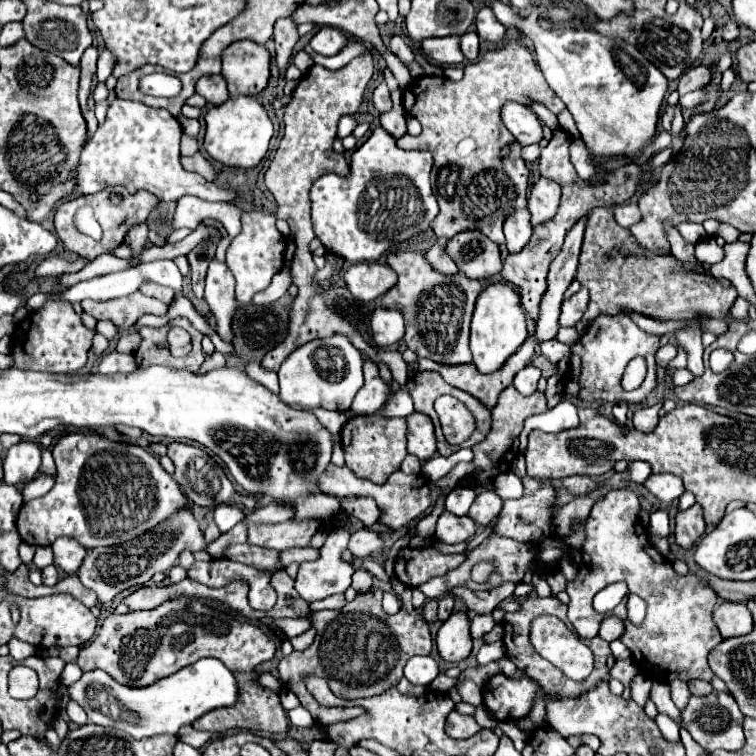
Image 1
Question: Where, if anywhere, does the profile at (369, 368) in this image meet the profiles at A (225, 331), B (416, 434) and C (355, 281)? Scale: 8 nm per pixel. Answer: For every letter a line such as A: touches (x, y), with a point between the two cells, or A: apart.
A: apart
B: apart
C: apart

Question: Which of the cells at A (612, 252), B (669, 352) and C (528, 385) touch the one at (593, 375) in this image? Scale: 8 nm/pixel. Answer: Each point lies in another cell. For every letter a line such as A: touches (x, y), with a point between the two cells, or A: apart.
A: touches (606, 314)
B: touches (655, 357)
C: apart

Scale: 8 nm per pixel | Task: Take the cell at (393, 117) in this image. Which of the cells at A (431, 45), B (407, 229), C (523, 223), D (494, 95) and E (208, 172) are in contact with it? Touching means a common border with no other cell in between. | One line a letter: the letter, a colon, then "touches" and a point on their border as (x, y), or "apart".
A: apart
B: touches (387, 131)
C: apart
D: touches (402, 100)
E: apart

